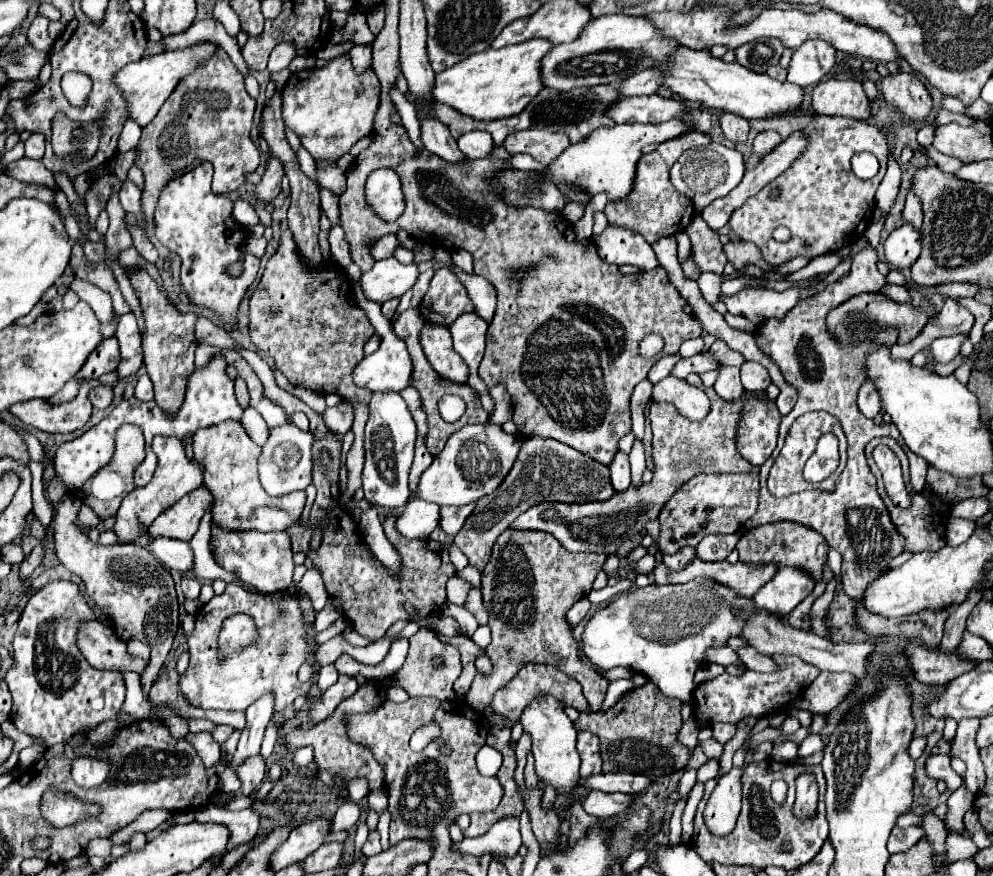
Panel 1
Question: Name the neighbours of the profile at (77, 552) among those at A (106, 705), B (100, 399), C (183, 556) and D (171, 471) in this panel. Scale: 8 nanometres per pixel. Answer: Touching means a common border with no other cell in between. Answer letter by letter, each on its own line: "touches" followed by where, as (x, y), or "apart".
A: touches (85, 593)
B: apart
C: touches (159, 559)
D: touches (126, 543)

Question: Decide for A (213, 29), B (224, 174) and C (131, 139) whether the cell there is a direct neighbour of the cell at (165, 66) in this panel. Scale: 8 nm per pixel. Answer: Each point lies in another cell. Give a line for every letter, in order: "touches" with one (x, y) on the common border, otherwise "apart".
A: touches (191, 45)
B: touches (178, 82)
C: touches (136, 123)

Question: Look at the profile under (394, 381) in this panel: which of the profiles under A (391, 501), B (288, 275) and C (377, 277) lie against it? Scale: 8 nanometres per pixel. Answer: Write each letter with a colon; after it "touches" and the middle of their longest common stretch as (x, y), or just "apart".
A: touches (386, 390)
B: touches (353, 379)
C: touches (366, 298)

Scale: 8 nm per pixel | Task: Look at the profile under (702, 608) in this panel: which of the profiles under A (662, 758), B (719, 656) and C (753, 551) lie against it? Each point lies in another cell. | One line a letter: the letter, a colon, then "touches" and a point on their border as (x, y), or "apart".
A: touches (664, 693)
B: touches (709, 647)
C: apart

